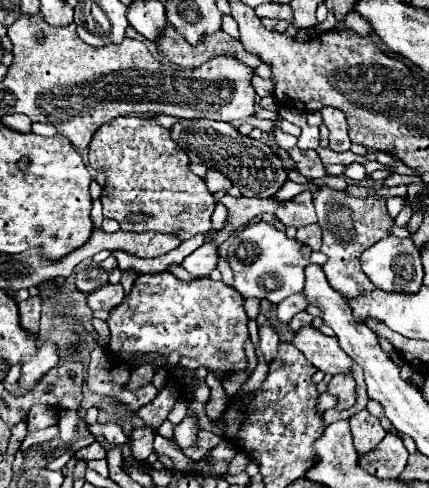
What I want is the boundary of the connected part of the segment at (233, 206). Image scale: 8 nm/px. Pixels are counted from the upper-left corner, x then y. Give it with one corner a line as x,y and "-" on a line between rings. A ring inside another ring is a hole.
226,193
220,199
226,207
228,207
228,227
218,231
214,235
214,243
220,245
222,241
226,241
238,227
246,225
248,221
264,215
264,213
276,213
278,207
284,205
284,201
278,201
274,197
268,199
260,199
260,197
242,197
242,199
230,199
230,195

